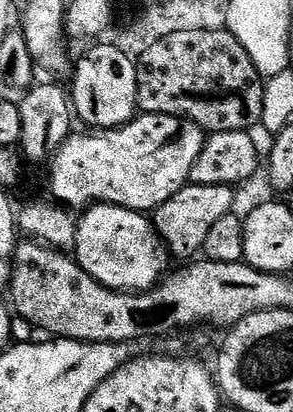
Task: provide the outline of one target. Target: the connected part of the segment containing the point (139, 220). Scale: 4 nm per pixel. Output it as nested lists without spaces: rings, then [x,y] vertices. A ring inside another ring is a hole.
[[[92,204],[79,215],[74,257],[88,275],[111,290],[151,291],[161,281],[160,246],[158,231],[147,213]]]

